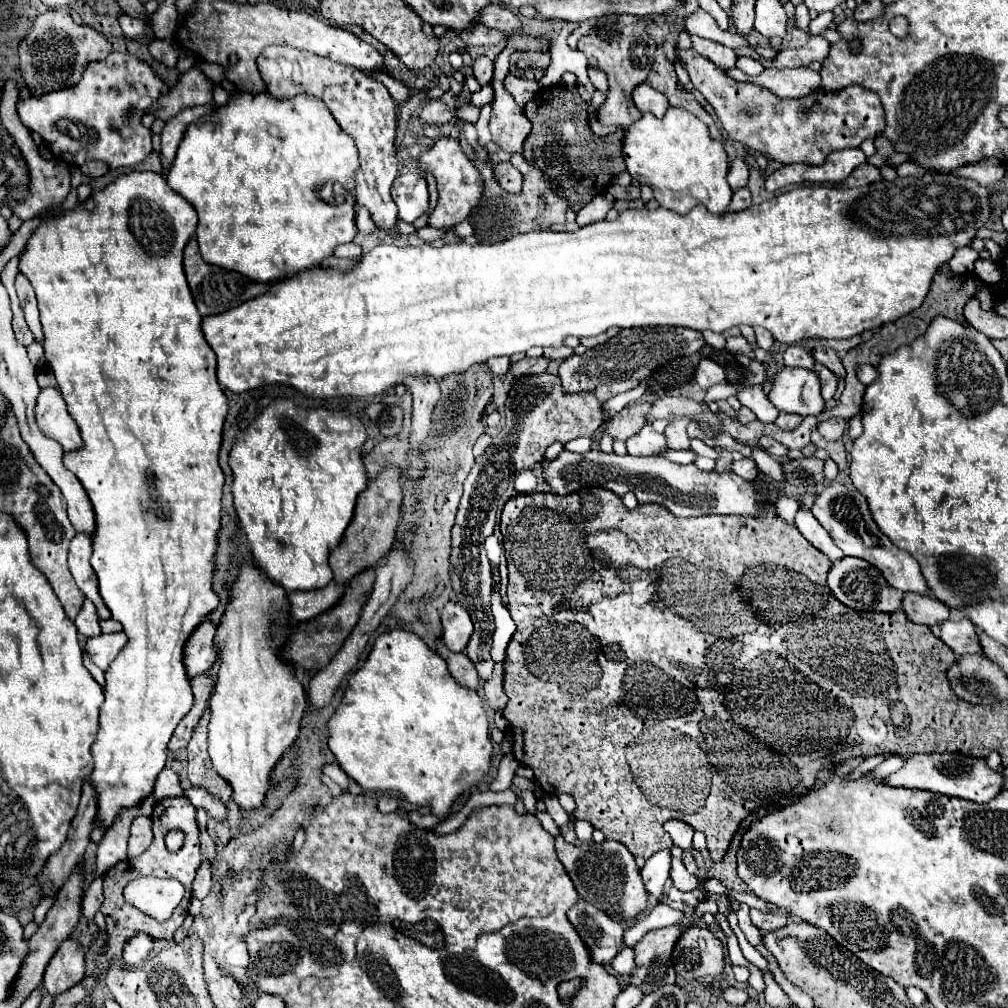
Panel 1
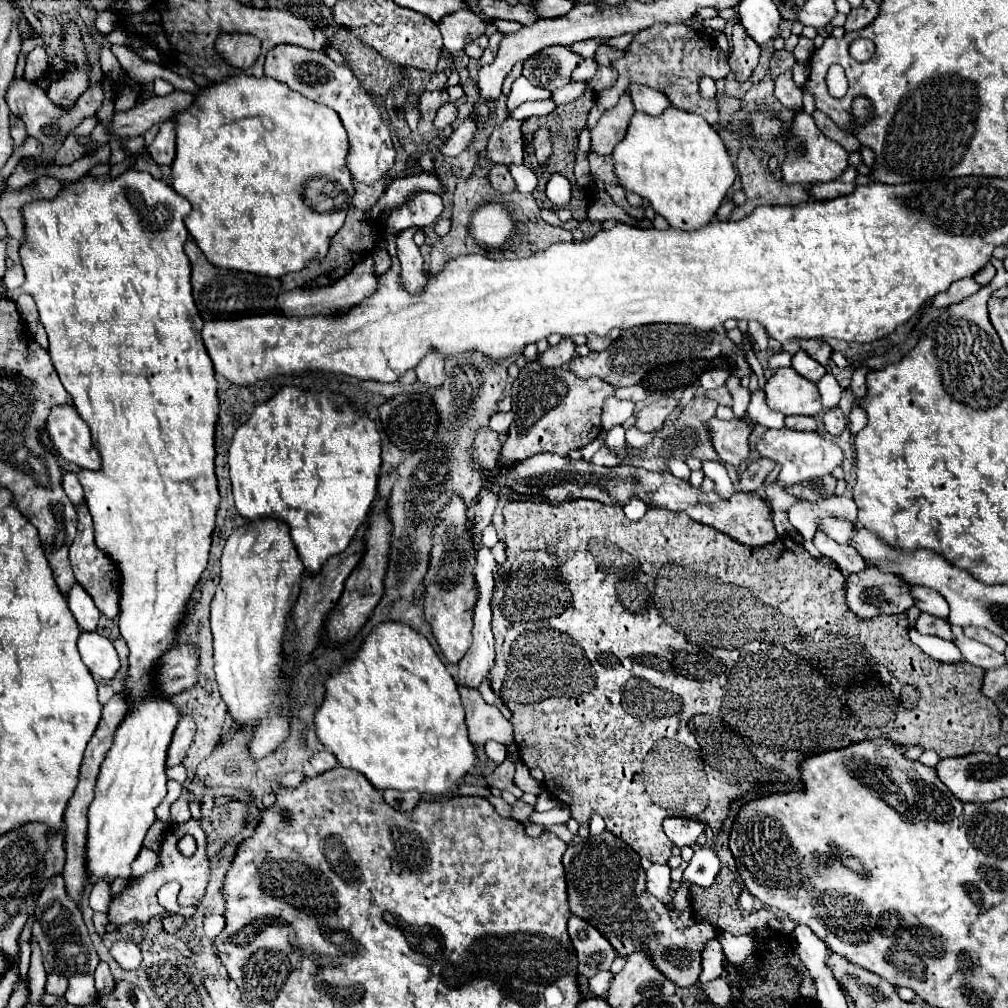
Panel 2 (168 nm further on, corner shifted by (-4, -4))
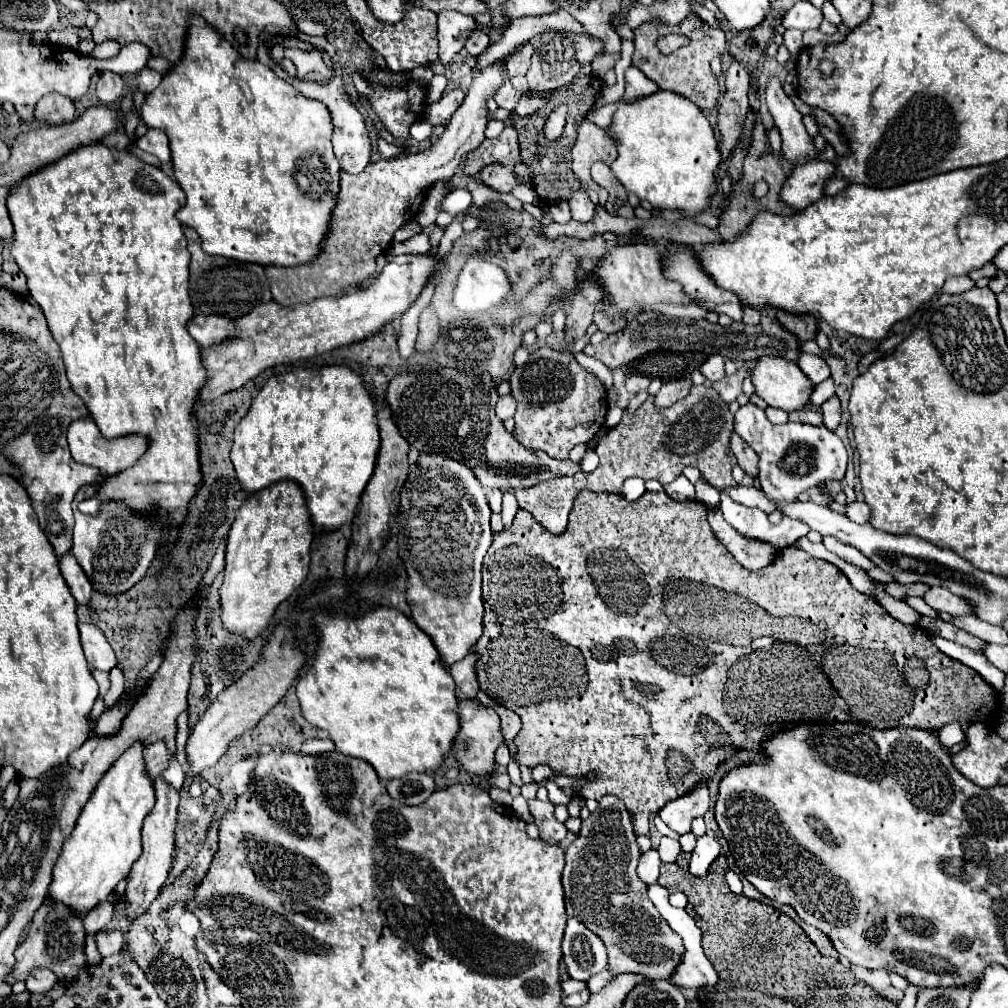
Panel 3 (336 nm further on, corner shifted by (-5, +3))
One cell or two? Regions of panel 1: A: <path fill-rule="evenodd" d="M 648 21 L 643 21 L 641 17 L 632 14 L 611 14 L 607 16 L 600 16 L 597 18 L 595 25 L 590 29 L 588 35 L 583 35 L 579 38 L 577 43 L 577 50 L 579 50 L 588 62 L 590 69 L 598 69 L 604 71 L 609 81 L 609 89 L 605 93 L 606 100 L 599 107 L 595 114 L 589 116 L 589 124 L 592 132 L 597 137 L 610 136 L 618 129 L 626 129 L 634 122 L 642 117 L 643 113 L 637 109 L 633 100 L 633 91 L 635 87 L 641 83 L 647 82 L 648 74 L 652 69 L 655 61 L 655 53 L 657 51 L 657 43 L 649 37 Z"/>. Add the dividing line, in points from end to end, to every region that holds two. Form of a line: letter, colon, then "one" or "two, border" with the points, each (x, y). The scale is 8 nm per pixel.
A: two, border (596, 113), (597, 118), (603, 124), (613, 124), (618, 128)

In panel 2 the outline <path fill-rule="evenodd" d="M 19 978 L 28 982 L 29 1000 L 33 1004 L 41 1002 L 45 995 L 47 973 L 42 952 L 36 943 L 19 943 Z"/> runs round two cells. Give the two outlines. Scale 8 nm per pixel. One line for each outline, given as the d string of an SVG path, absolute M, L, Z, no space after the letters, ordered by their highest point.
M21 942L19 943L19 947L19 978L26 979L31 962L31 944L28 942Z
M31 943L31 962L26 980L30 1002L33 1004L41 1002L43 995L45 995L47 973L44 968L41 949L36 943Z

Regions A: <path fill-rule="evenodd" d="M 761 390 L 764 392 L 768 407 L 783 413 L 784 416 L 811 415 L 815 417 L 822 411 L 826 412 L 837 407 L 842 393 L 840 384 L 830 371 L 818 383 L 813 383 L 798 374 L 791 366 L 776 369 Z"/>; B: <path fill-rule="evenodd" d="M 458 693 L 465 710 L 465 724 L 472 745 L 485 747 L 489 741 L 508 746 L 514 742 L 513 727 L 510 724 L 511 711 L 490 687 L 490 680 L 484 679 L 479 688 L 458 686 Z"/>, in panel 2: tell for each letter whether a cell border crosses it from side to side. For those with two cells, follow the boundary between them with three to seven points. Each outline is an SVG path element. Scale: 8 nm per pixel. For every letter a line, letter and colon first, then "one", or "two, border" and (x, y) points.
A: two, border (815, 383), (819, 397), (823, 410)
B: two, border (478, 688), (477, 690), (480, 695), (508, 719)

